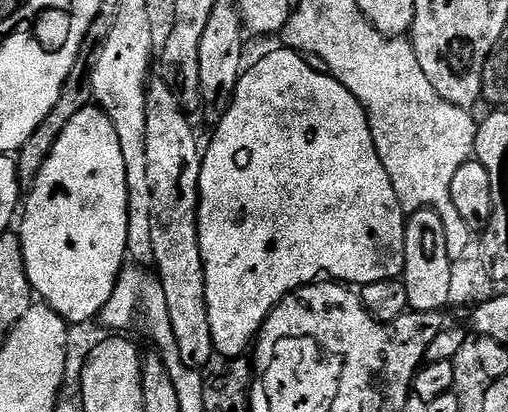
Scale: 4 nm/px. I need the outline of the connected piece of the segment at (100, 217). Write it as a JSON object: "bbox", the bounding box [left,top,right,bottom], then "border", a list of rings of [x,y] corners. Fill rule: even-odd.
{"bbox":[20,105,128,324],"border":[[[97,105],[80,109],[68,121],[44,161],[44,169],[40,169],[29,191],[30,196],[27,199],[25,196],[24,210],[20,215],[20,234],[33,294],[37,298],[39,295],[42,298],[39,300],[52,308],[67,324],[97,320],[104,305],[108,305],[108,297],[112,297],[118,274],[128,259],[128,177],[124,152],[120,150],[120,137],[116,137],[112,121],[108,121]]]}

